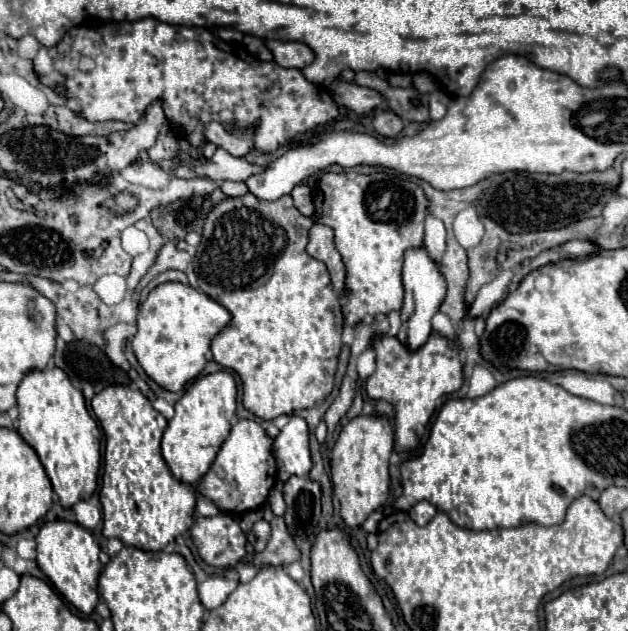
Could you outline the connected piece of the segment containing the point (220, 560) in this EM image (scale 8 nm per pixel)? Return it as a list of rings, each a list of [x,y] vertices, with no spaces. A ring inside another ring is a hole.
[[[230,514],[200,516],[192,526],[192,542],[208,566],[234,568],[246,554],[246,534]]]

